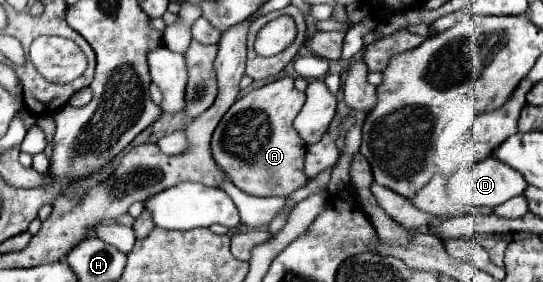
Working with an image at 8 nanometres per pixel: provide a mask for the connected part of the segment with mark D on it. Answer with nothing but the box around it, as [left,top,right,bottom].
[447,158,527,206]

